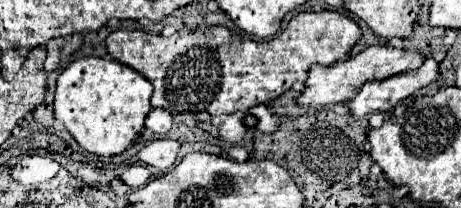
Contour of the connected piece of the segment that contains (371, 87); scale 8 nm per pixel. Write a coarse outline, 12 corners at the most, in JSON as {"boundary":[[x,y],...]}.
{"boundary":[[439,64],[367,82],[345,102],[357,120],[385,112],[439,78]]}

